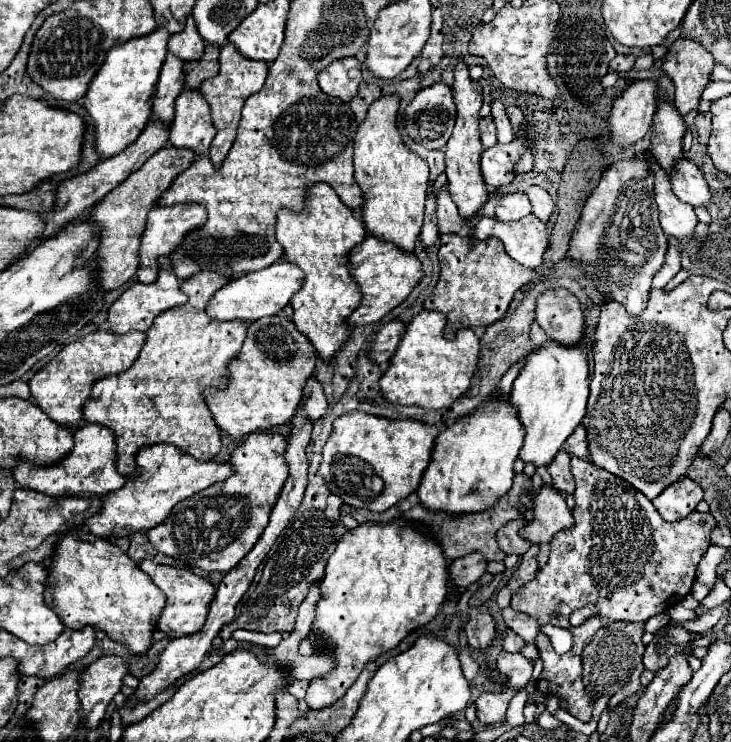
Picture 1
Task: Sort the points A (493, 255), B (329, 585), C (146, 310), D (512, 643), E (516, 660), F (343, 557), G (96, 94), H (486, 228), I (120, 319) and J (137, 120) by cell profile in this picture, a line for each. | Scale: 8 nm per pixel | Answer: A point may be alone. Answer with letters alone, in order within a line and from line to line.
A
B F
C I
D
E
G J
H

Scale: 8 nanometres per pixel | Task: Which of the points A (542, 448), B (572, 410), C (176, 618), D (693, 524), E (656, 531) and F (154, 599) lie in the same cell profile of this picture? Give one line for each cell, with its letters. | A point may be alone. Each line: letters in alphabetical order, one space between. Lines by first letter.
A B
C
D E
F

